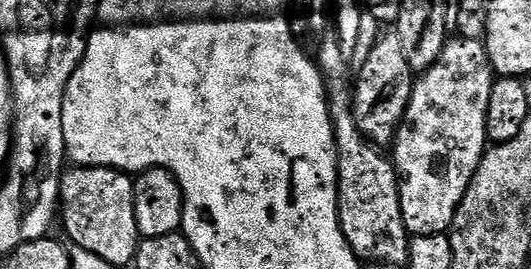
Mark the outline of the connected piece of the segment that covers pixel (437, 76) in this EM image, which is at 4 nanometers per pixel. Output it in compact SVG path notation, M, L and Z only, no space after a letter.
M453 38L446 41L443 52L434 66L416 79L411 92L405 120L397 130L395 147L391 154L401 179L401 211L410 235L444 234L452 227L455 216L471 180L487 149L485 117L491 100L495 71L489 62L484 41L477 38Z

